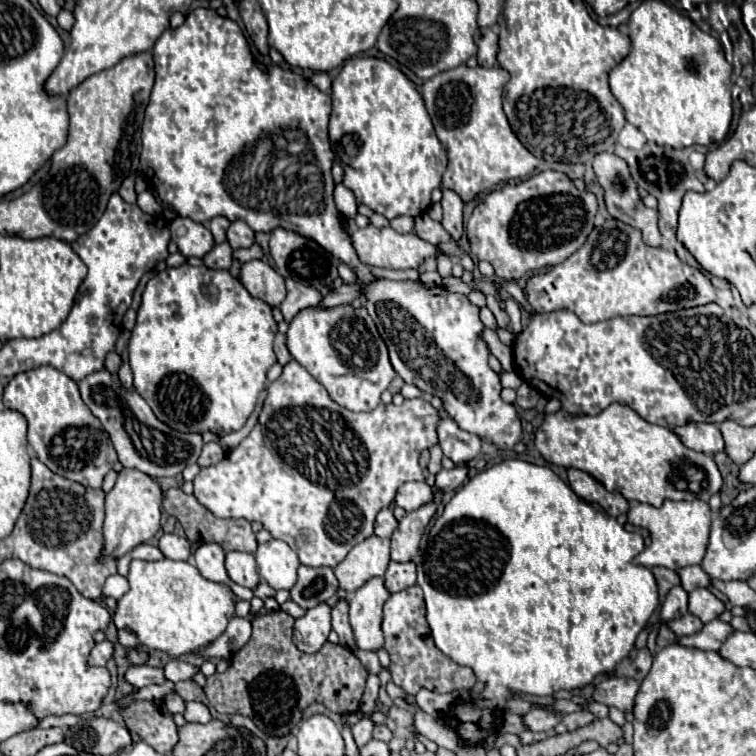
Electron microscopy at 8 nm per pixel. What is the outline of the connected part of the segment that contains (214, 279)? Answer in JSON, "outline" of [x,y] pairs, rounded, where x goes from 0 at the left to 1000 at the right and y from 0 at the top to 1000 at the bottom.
{"outline":[[[238,351],[238,353],[222,353],[214,361],[204,364],[190,382],[188,390],[188,403],[183,409],[183,422],[180,422],[180,433],[175,438],[172,454],[169,454],[169,475],[172,475],[172,485],[177,493],[177,515],[183,522],[188,522],[196,536],[201,538],[204,549],[220,560],[222,565],[233,567],[233,570],[257,570],[257,573],[267,573],[267,570],[280,570],[280,573],[304,573],[304,570],[315,570],[328,552],[333,549],[341,522],[352,509],[352,491],[365,480],[365,470],[360,464],[360,451],[365,443],[365,425],[360,419],[360,409],[354,401],[349,401],[347,396],[336,396],[315,369],[310,369],[302,358],[283,358],[275,353],[254,353],[254,351]]]}

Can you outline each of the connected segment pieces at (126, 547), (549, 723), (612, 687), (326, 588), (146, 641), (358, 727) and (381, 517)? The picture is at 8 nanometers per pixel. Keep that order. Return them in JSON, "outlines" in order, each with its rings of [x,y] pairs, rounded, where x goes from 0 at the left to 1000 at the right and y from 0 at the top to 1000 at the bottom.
{"outlines":[[[[161,620],[156,626],[153,642],[140,652],[140,687],[138,687],[138,710],[140,710],[140,734],[159,739],[185,718],[193,718],[212,700],[212,668],[214,668],[214,644],[198,628],[180,620]]],[[[704,938],[698,946],[693,946],[693,959],[701,967],[730,967],[743,954],[741,943],[728,943],[722,938]]],[[[810,896],[786,909],[783,927],[799,930],[804,935],[817,935],[820,940],[836,940],[841,917],[844,917],[844,901],[831,896]]],[[[394,750],[394,769],[384,779],[384,792],[399,806],[413,806],[437,795],[447,782],[447,766],[437,750]]],[[[177,739],[169,769],[172,779],[161,792],[156,792],[156,806],[148,821],[156,832],[172,832],[180,837],[185,853],[201,861],[235,869],[272,858],[299,835],[302,821],[310,816],[304,776],[270,766],[254,745]]],[[[500,927],[497,930],[497,935],[492,938],[492,940],[487,940],[468,962],[466,962],[466,970],[468,970],[468,980],[471,980],[471,985],[474,988],[479,988],[481,983],[487,983],[489,978],[492,978],[492,967],[495,967],[495,962],[497,962],[497,956],[492,954],[492,943],[497,943],[500,938],[505,935],[505,930]]],[[[505,673],[505,676],[500,679],[500,684],[497,684],[495,705],[497,705],[500,710],[516,710],[516,708],[521,705],[524,694],[526,694],[526,689],[524,689],[519,673]]]]}

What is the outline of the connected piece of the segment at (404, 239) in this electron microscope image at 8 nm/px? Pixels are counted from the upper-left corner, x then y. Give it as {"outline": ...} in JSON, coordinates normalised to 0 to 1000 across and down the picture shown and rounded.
{"outline":[[[487,298],[481,303],[466,300],[463,303],[463,316],[466,316],[466,324],[468,324],[468,329],[471,329],[479,348],[495,351],[495,353],[511,353],[511,356],[553,353],[563,340],[586,335],[577,324],[556,316],[550,308],[532,311],[532,308],[524,308],[519,300],[508,300],[508,303],[500,303],[495,298]]]}

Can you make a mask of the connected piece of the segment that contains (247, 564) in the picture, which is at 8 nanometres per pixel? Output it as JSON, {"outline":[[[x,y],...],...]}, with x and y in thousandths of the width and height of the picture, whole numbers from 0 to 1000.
{"outline":[[[302,729],[299,731],[299,758],[302,763],[328,779],[336,779],[344,771],[336,734],[317,731],[317,729]]]}

